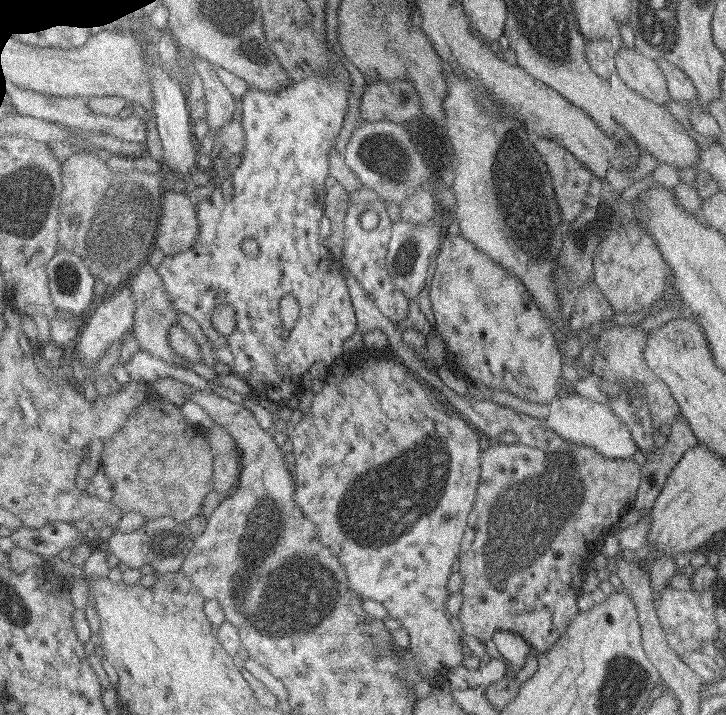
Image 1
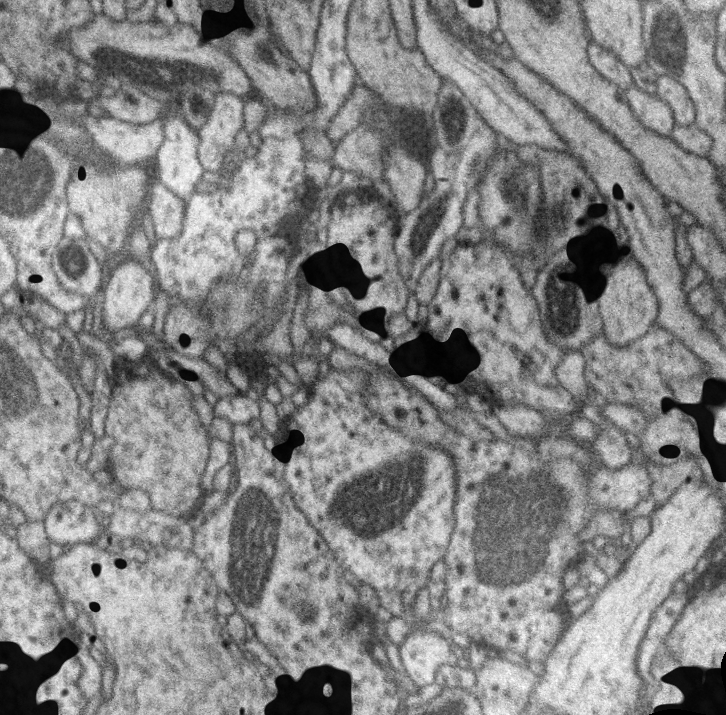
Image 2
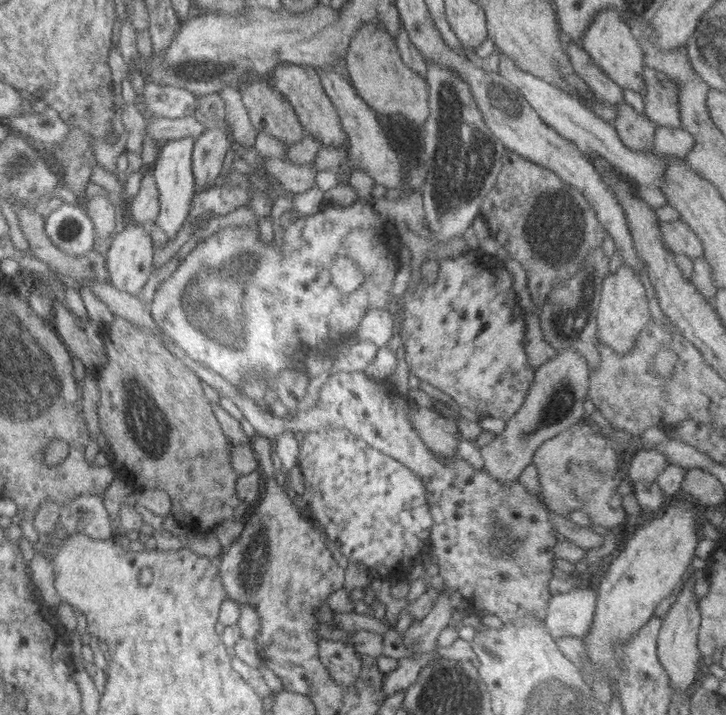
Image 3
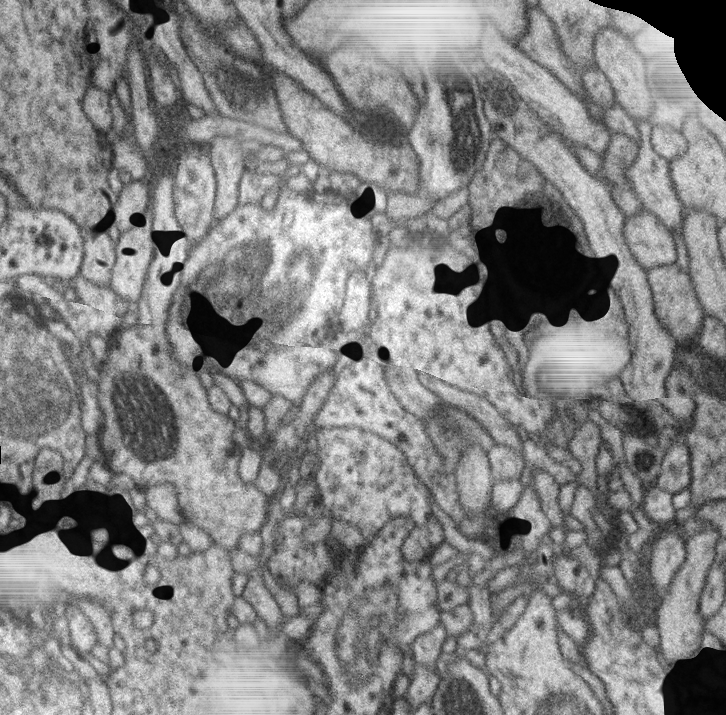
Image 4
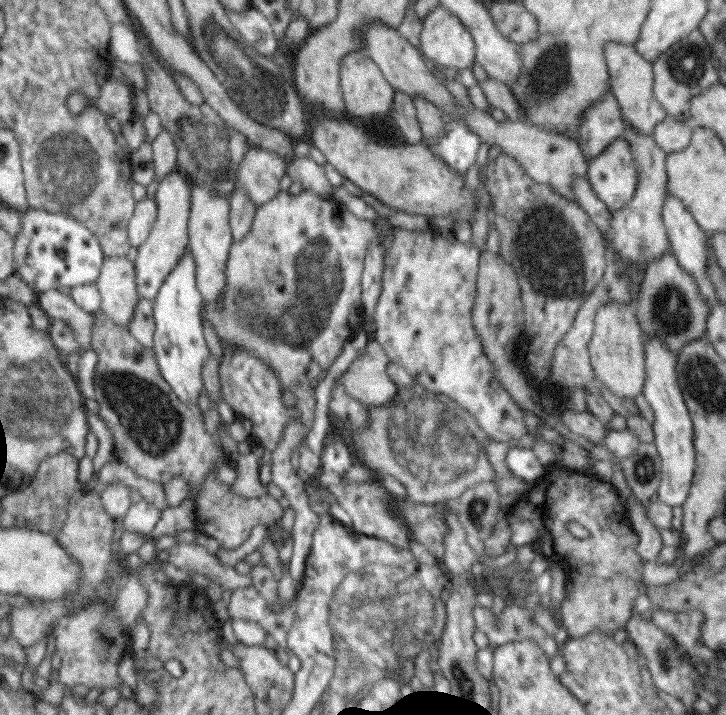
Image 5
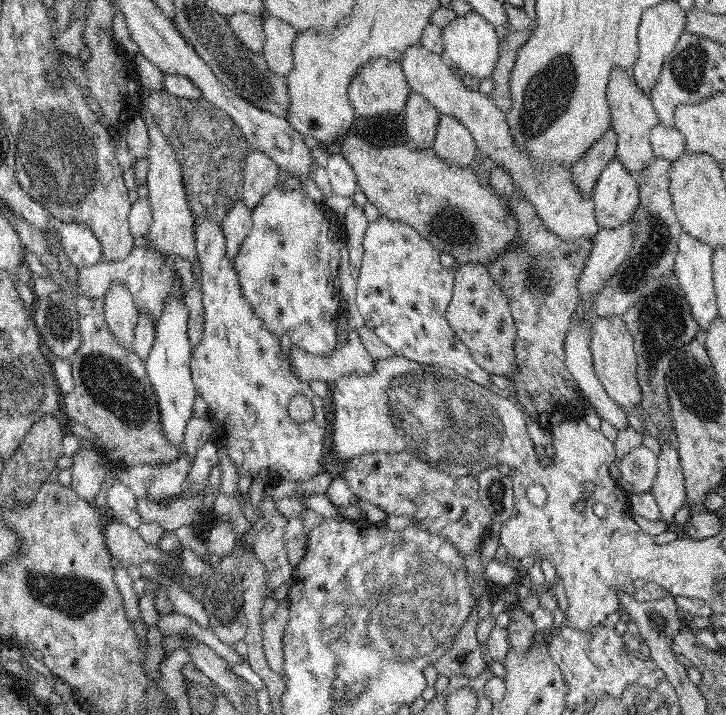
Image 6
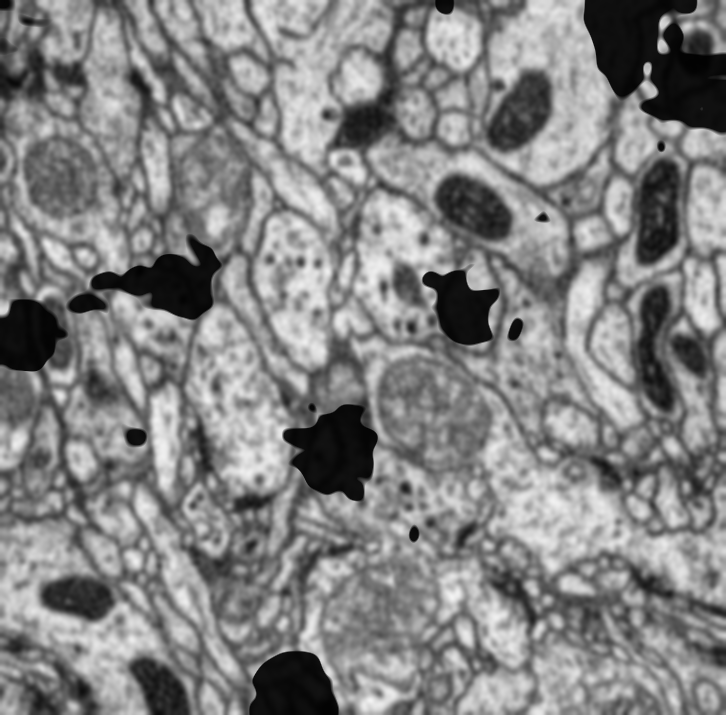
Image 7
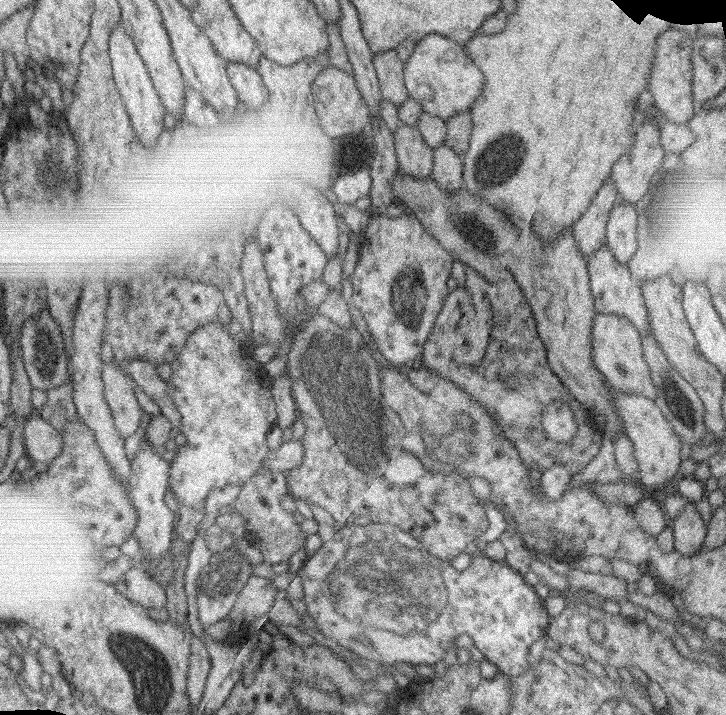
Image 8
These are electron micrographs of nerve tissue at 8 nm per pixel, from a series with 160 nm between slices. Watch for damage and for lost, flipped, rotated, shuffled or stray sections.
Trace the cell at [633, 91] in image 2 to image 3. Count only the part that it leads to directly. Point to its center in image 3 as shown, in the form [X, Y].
[637, 131]

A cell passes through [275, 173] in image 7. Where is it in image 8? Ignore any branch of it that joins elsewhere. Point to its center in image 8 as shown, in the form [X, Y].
[317, 216]

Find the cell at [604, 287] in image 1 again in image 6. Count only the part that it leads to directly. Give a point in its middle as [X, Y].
[614, 353]

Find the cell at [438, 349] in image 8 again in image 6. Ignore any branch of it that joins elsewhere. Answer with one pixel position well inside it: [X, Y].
[480, 317]

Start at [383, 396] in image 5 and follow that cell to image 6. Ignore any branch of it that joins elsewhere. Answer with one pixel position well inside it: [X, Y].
[354, 358]

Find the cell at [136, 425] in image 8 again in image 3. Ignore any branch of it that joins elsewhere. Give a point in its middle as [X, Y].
[101, 210]

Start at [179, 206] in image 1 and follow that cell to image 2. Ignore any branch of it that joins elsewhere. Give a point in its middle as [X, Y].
[166, 208]

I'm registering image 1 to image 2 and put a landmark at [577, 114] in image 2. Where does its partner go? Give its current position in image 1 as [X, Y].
[573, 119]

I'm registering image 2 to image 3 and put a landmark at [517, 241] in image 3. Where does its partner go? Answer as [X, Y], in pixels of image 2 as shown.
[513, 237]

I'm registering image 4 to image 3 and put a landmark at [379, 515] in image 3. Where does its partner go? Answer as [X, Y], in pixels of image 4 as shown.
[396, 514]

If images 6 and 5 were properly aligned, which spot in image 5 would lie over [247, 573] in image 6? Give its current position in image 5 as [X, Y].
[262, 560]

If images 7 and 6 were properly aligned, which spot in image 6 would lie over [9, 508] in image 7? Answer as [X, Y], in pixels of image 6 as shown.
[1, 490]

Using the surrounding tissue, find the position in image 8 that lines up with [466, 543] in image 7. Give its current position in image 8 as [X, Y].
[476, 549]

